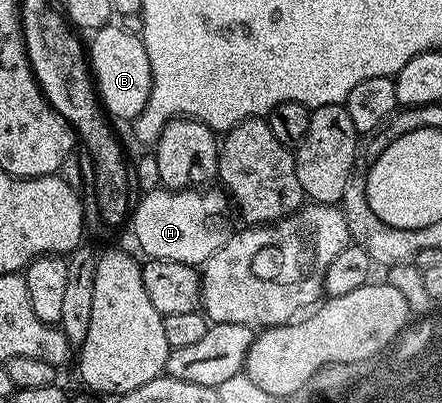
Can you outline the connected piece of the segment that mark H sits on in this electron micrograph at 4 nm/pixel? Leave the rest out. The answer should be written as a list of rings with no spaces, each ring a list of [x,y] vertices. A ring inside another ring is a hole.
[[[159,189],[143,194],[142,200],[133,204],[134,239],[146,259],[201,265],[208,261],[208,257],[212,257],[212,253],[223,247],[232,234],[228,195],[222,189],[206,190],[210,189]]]

